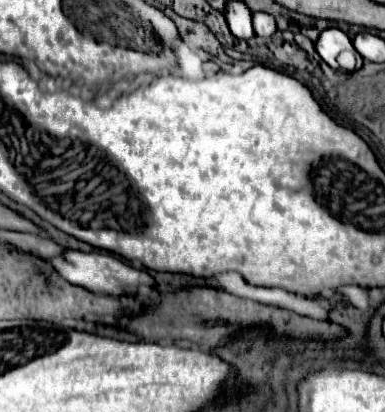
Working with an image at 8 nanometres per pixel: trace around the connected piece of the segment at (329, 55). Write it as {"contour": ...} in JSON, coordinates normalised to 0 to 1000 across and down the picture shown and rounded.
{"contour":[[[855,66],[844,70],[829,95],[823,95],[823,129],[834,133],[834,143],[865,163],[865,167],[881,167],[881,153],[875,153],[875,133],[886,124],[912,124],[922,129],[922,114],[912,104],[912,95],[875,66]]]}

